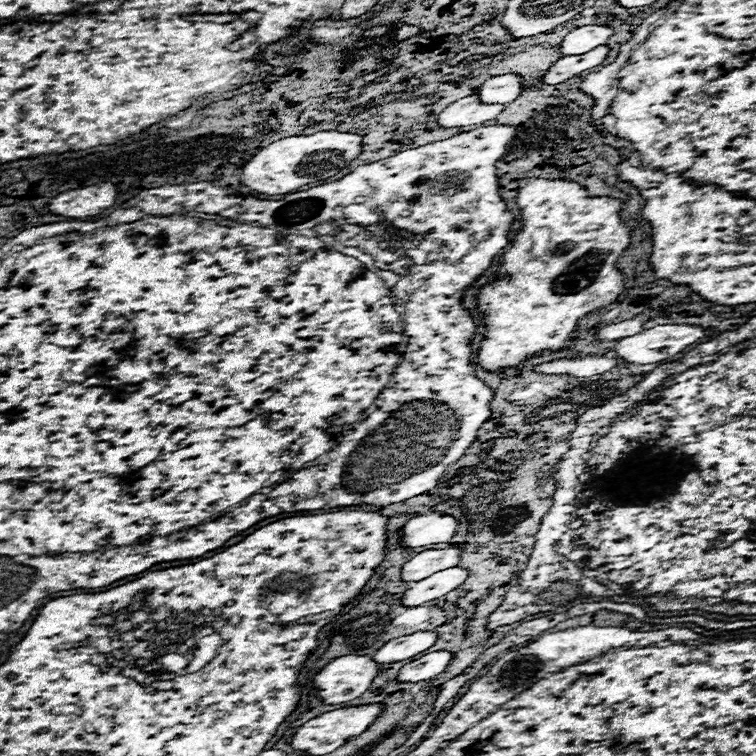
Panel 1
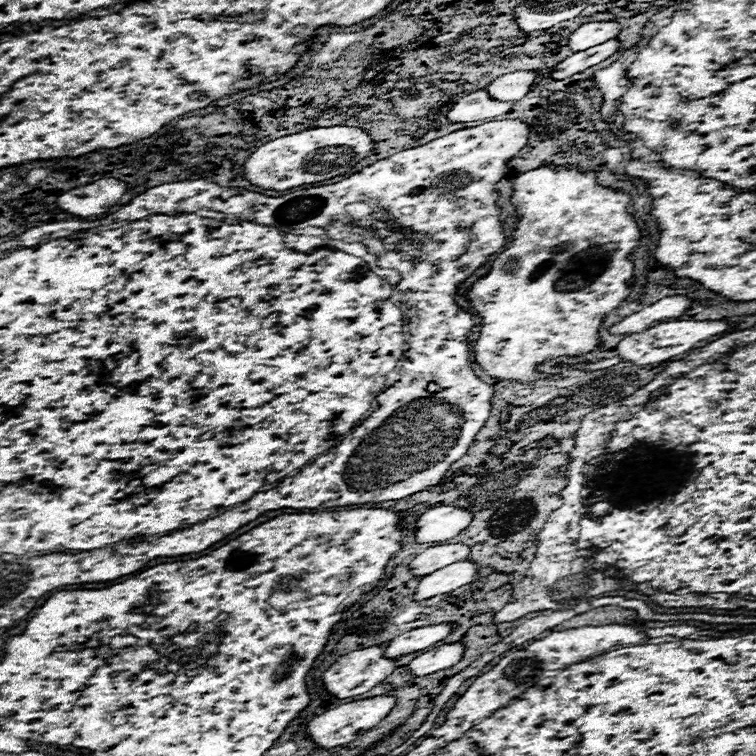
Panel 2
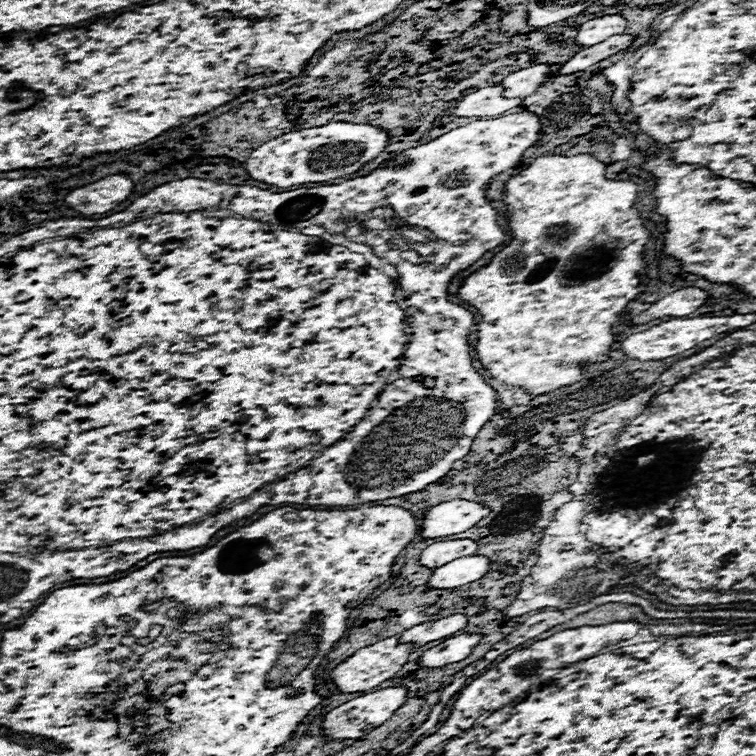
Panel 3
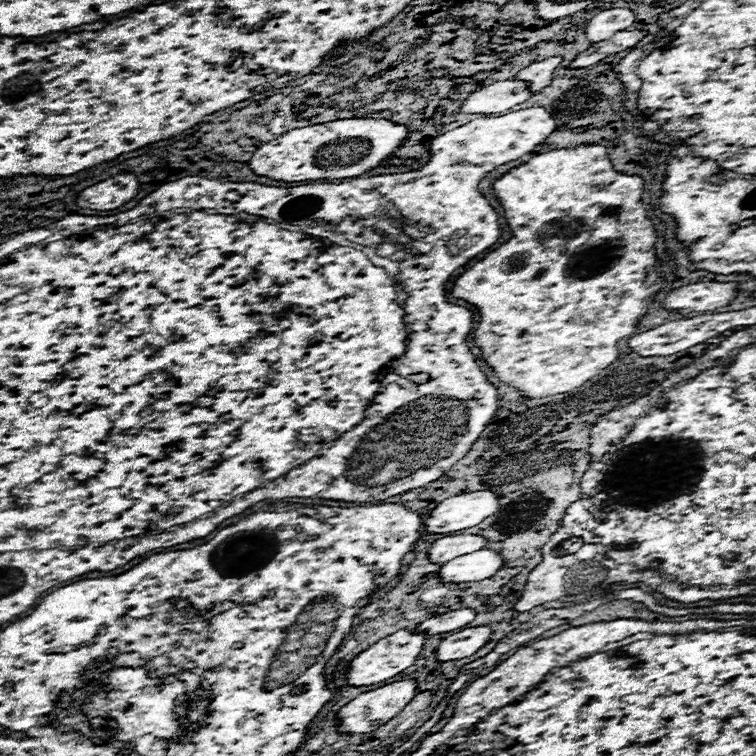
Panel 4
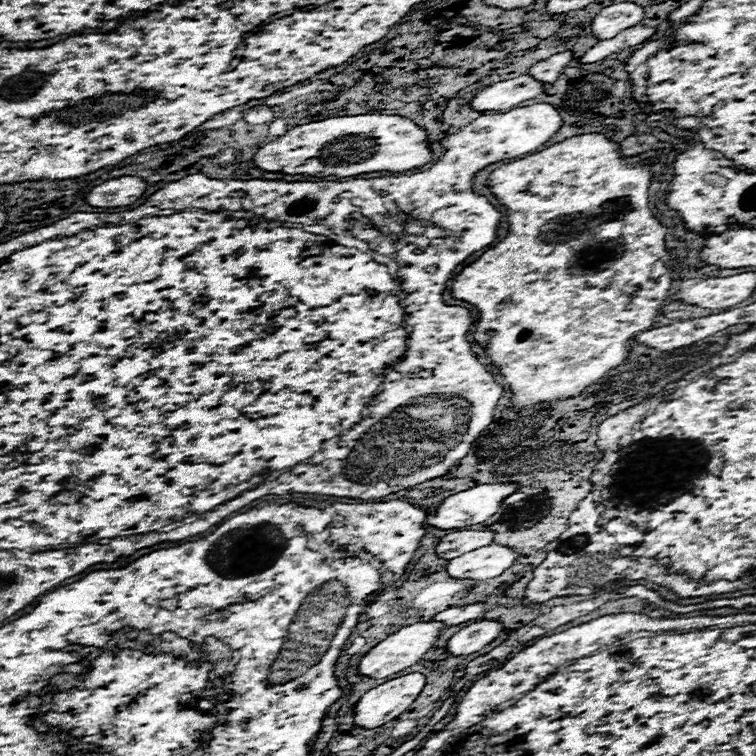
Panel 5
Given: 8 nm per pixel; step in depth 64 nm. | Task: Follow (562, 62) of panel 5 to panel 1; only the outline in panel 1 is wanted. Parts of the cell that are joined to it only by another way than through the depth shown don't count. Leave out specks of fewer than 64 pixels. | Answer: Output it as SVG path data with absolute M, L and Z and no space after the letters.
M514 74L488 78L480 88L476 88L476 94L486 104L510 104L514 98L520 96L520 92L522 84Z

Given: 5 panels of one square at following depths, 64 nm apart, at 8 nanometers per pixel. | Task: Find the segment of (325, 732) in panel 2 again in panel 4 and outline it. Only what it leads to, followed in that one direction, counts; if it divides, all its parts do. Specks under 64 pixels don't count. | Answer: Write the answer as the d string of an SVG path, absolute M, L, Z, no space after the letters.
M416 680L392 682L364 692L336 712L338 732L368 734L394 718L416 696Z

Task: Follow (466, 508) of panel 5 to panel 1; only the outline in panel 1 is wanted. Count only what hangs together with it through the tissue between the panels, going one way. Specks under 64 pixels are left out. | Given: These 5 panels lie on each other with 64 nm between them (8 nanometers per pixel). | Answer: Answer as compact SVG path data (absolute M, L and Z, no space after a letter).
M428 512L422 516L410 518L398 530L398 538L400 538L400 546L420 548L420 546L448 542L454 536L456 528L458 528L458 522L452 516Z

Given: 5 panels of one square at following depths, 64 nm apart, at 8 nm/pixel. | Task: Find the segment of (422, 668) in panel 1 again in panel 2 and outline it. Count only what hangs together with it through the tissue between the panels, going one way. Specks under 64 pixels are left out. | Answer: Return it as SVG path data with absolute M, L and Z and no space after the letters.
M446 644L446 646L434 648L434 650L422 652L418 658L414 658L408 664L408 670L414 676L428 676L428 674L440 672L440 670L446 670L446 668L458 664L458 660L462 658L462 652L464 652L462 644Z

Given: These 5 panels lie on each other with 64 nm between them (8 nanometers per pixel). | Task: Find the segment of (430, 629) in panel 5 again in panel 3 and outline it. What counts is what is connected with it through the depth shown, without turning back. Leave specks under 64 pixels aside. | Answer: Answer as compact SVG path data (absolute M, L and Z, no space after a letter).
M398 636L380 640L372 646L360 648L356 650L350 658L346 658L342 664L338 664L332 672L330 678L336 684L336 688L342 694L352 694L352 692L366 692L370 688L376 688L380 682L390 680L398 670L402 670L402 666L408 660L408 654L412 650L412 644L398 644Z

